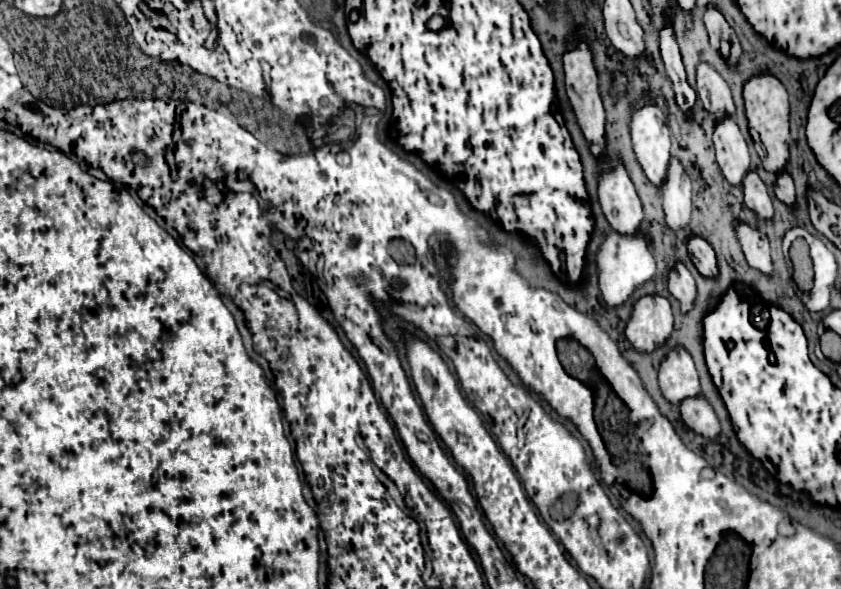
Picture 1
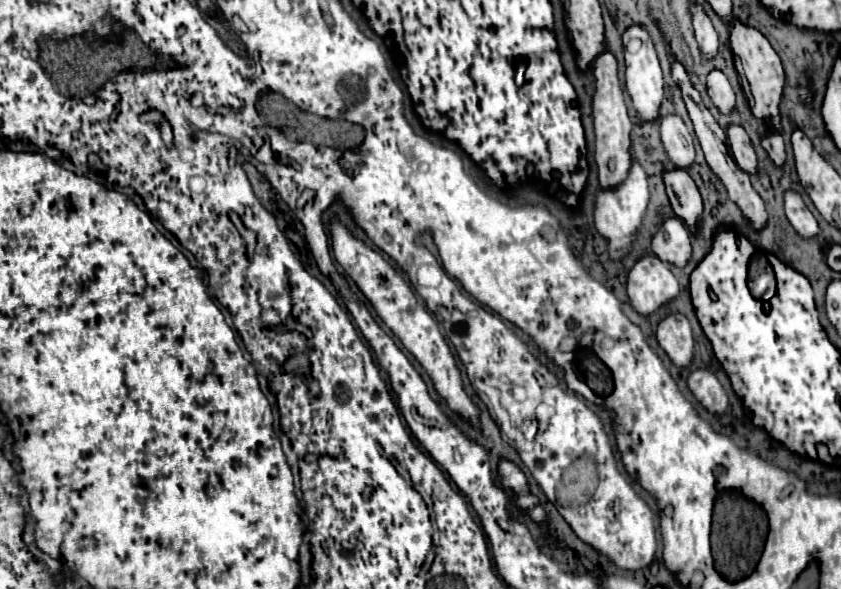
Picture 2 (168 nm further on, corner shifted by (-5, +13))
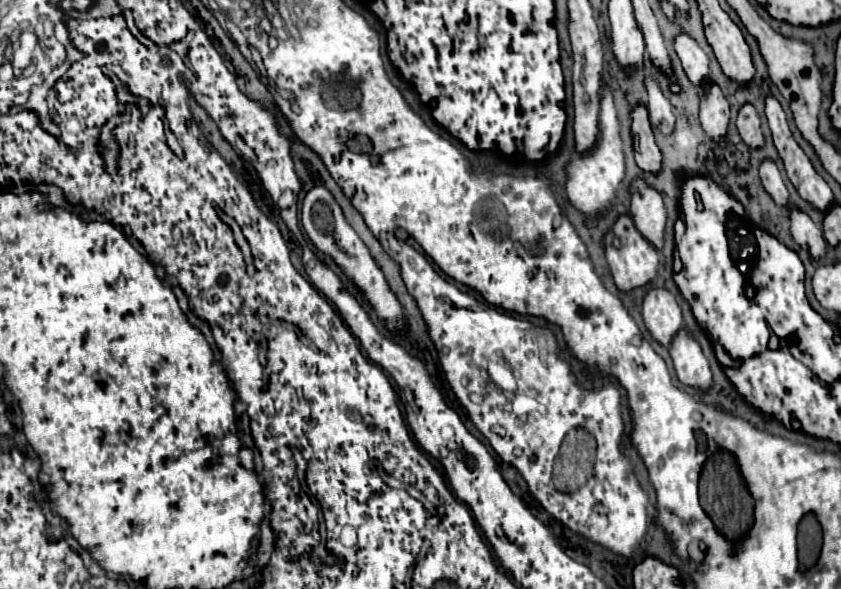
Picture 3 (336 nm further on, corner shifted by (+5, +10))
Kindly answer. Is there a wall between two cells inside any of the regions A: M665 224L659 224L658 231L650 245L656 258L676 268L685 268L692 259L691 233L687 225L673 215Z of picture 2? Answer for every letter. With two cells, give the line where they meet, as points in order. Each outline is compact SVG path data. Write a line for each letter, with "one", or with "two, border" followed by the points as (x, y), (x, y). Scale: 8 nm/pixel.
A: one

